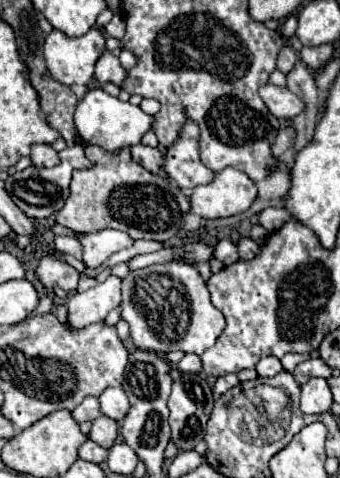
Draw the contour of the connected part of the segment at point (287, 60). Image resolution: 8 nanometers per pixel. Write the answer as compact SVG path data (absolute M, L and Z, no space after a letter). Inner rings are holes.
M285 43L285 45L281 47L279 57L277 57L277 69L279 69L281 73L289 73L291 67L295 65L295 61L297 61L297 53L291 49L289 43Z

